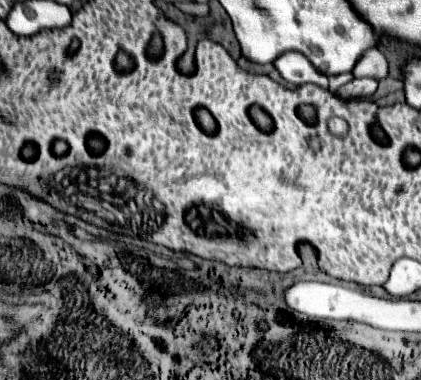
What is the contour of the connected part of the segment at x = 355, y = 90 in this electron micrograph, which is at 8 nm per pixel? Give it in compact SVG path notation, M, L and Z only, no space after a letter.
M354 78L352 82L348 82L346 86L338 88L338 96L348 100L348 98L362 98L362 96L372 96L378 88L378 82L374 78Z

